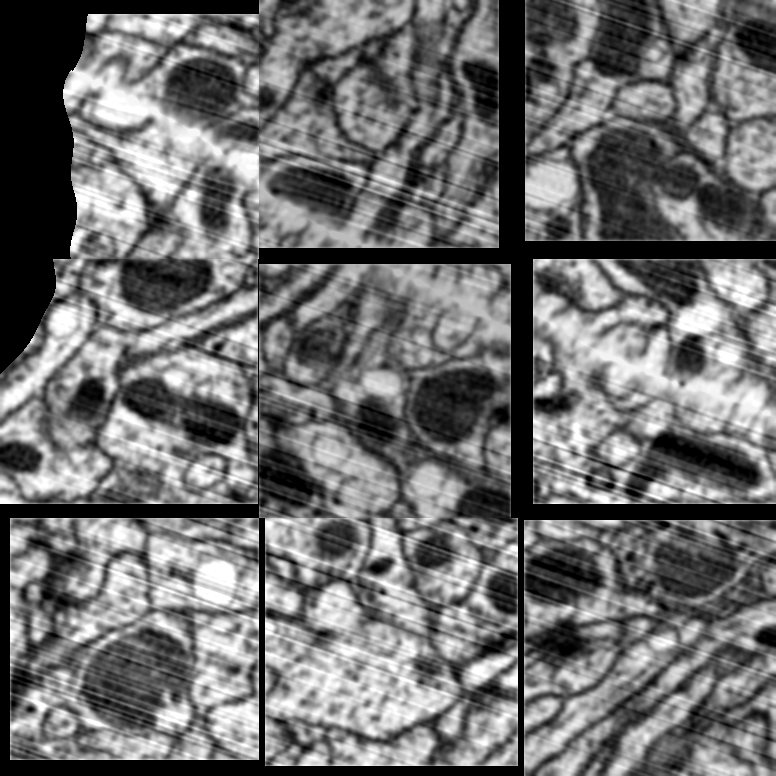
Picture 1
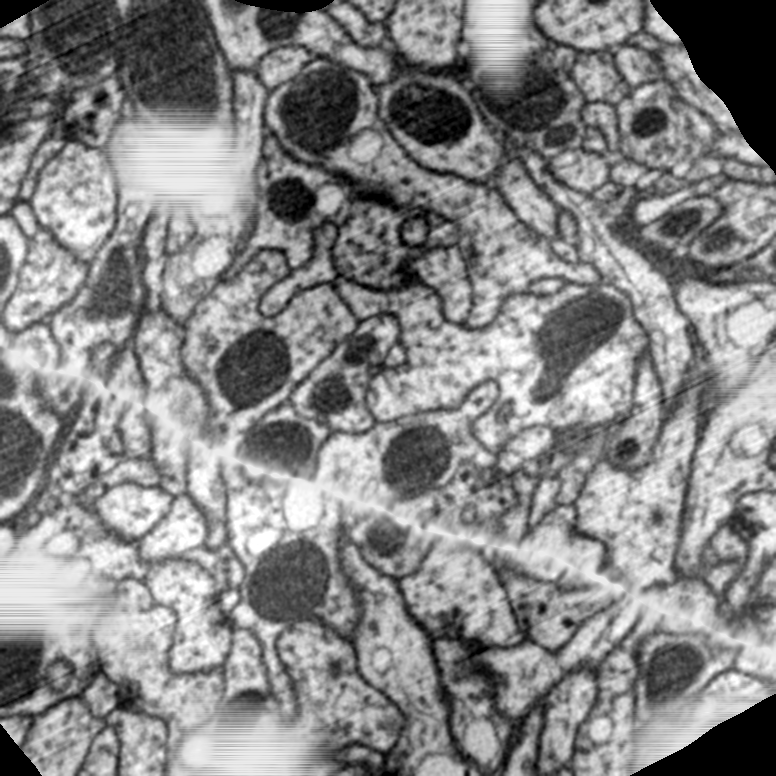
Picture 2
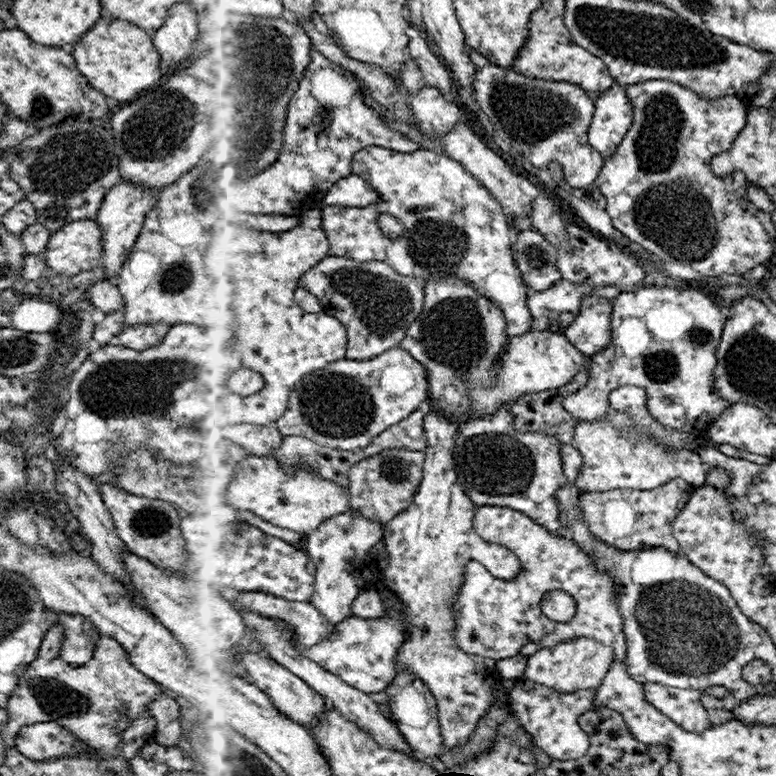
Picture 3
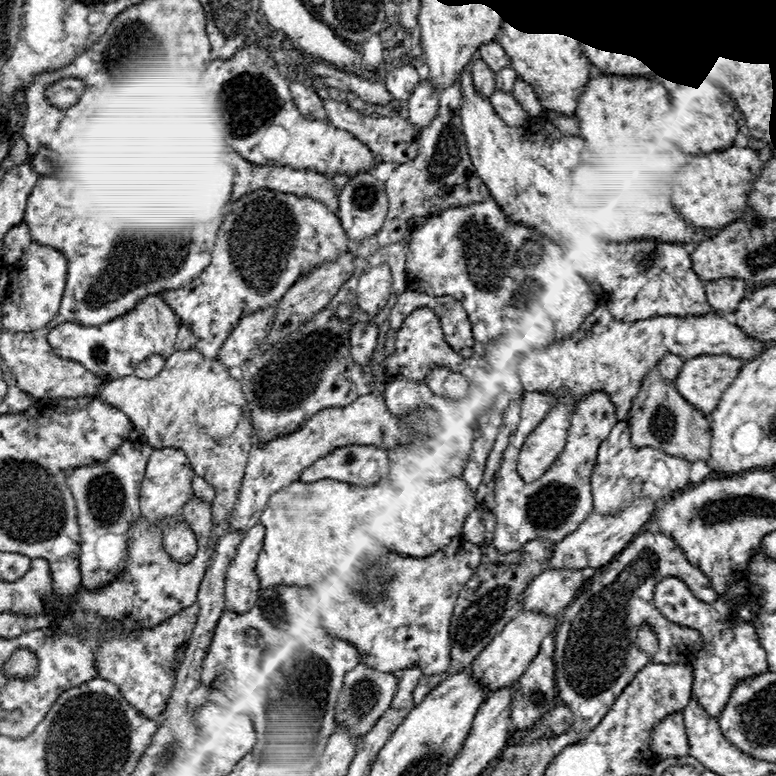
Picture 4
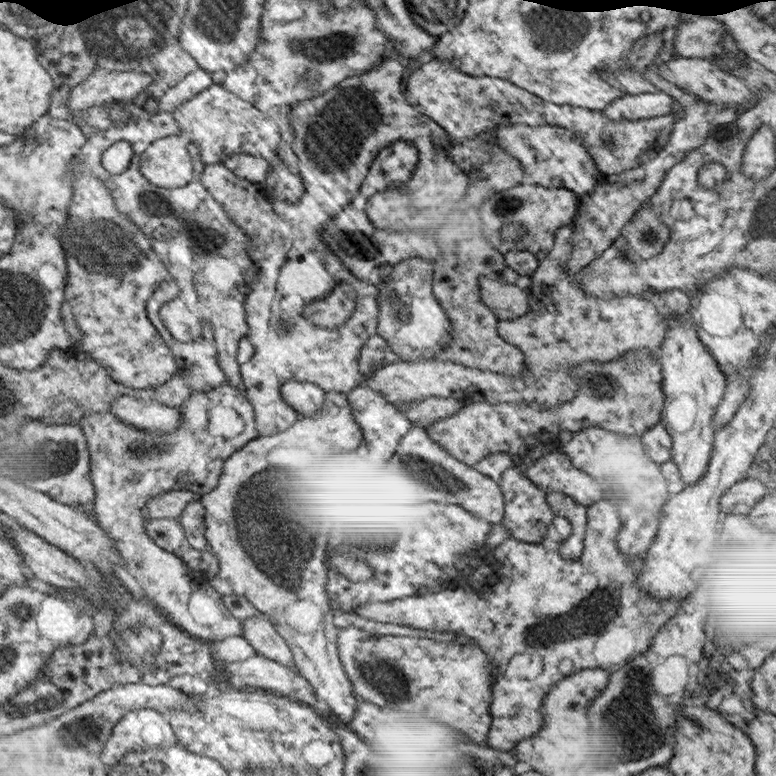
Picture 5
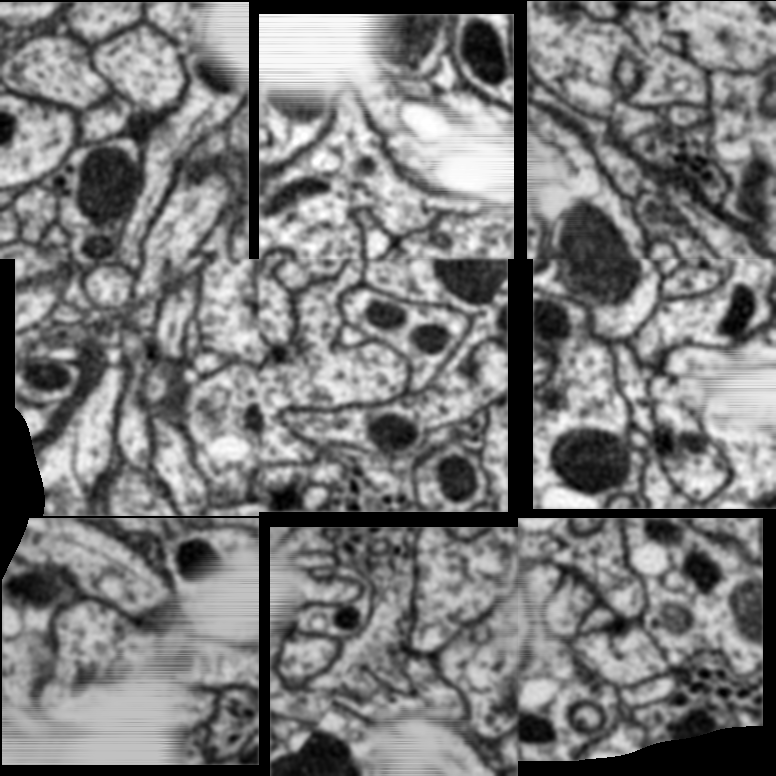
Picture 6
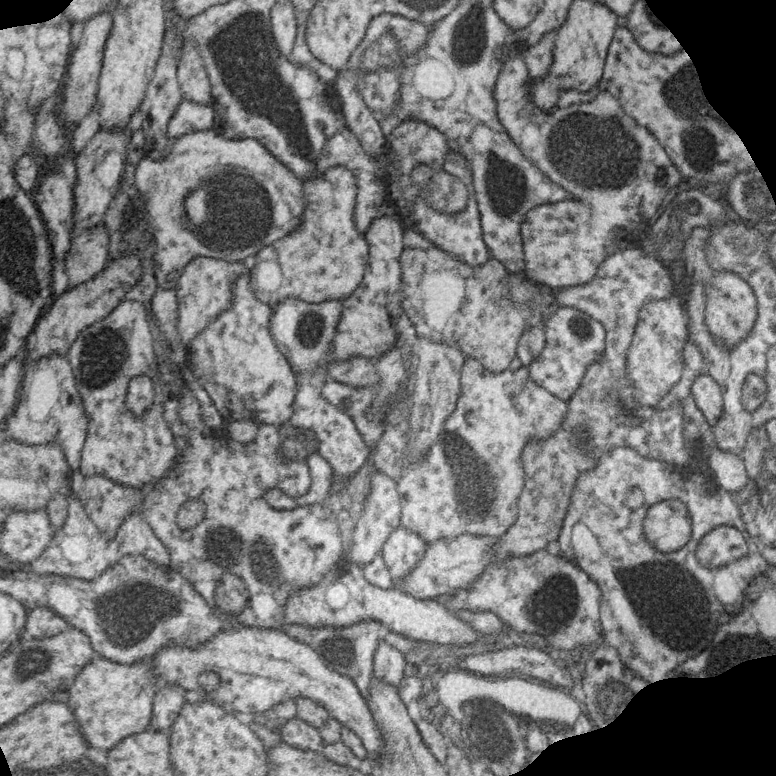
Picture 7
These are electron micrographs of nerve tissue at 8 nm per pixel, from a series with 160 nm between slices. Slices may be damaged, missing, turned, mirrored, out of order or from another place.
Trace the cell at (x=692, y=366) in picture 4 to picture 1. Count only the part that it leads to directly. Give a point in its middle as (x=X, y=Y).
(x=652, y=102)

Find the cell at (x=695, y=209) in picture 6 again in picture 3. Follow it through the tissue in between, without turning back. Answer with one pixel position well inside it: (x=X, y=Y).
(x=592, y=332)

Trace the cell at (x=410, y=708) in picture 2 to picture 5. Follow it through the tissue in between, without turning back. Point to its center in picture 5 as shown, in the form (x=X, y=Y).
(x=336, y=38)

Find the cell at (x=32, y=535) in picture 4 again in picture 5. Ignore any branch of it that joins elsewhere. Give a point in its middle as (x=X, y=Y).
(x=336, y=135)

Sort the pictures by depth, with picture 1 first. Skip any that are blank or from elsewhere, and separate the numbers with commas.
1, 3, 2, 6, 5, 7, 4

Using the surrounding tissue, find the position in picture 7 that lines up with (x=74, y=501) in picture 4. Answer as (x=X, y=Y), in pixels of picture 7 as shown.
(x=536, y=170)

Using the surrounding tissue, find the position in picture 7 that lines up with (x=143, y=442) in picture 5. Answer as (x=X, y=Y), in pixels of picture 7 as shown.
(x=251, y=62)

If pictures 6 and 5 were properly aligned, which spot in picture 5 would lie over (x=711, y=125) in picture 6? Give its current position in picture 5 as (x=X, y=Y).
(x=166, y=669)

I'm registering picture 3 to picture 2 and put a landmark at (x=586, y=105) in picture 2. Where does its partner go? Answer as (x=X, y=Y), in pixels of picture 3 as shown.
(x=20, y=201)

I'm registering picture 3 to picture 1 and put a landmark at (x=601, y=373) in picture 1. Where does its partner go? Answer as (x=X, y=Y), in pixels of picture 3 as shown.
(x=251, y=281)

